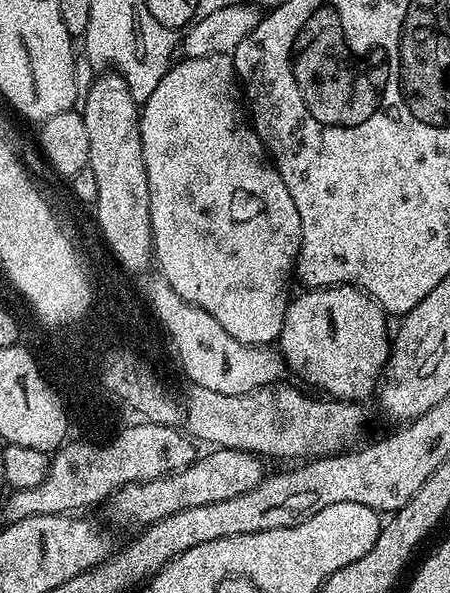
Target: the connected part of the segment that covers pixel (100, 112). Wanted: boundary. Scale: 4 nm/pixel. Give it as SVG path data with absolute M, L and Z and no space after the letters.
M119 74L100 75L103 76L88 91L86 88L81 99L81 114L85 121L85 129L89 132L89 165L93 169L93 177L97 177L97 201L93 204L93 211L96 221L99 222L98 234L110 240L115 251L118 251L119 258L123 259L128 267L141 267L146 258L147 242L151 240L149 181L139 132L141 107L133 101L129 85Z

